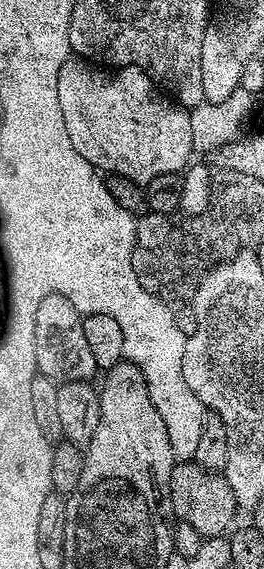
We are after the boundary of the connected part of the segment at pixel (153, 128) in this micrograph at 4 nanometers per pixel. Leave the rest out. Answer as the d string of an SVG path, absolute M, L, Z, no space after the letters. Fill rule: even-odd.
M80 57L66 58L65 64L57 68L57 72L57 110L63 113L63 121L67 125L66 138L75 145L76 154L83 156L98 172L114 171L133 183L144 185L163 173L175 175L185 171L191 159L189 155L194 154L190 112L162 94L157 84L145 72L137 67L102 69Z

